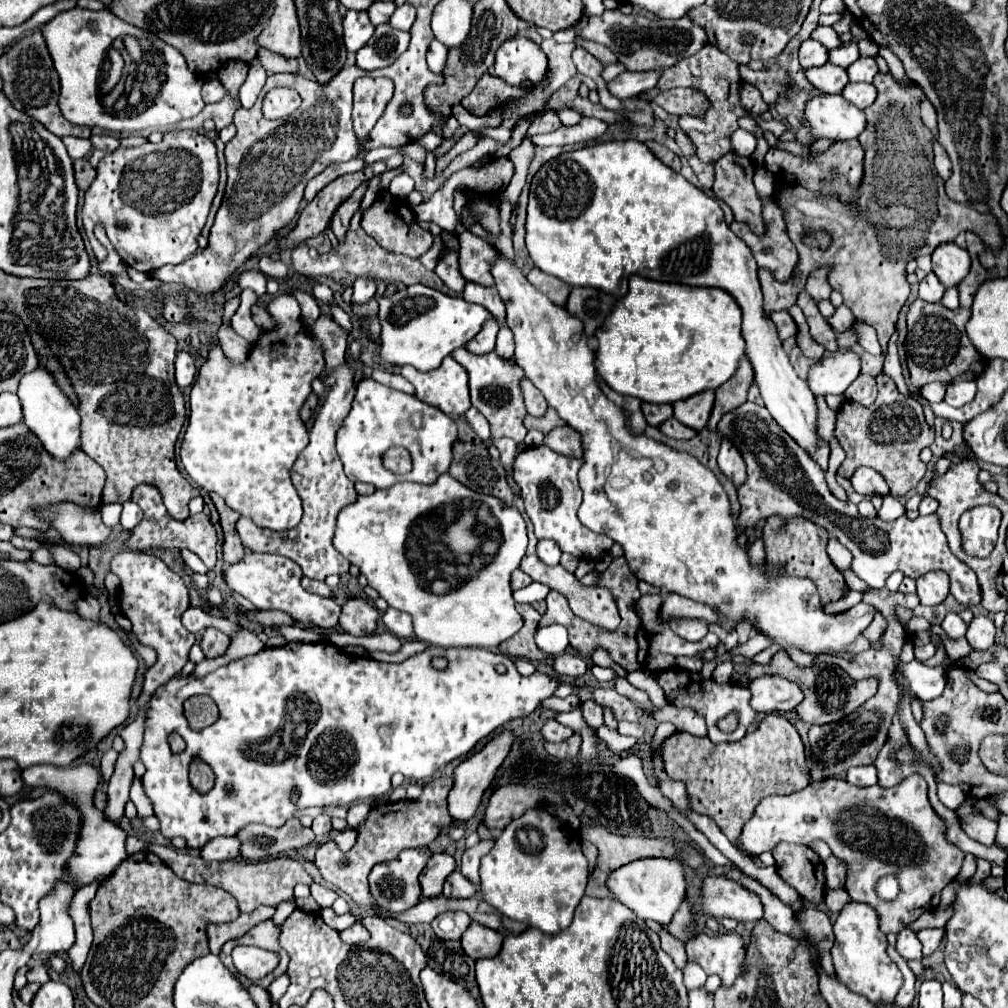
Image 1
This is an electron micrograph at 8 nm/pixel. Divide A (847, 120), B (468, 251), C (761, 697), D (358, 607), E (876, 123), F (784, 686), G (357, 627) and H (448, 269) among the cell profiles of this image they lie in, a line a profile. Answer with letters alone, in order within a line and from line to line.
A
B
C F
D G
E
H

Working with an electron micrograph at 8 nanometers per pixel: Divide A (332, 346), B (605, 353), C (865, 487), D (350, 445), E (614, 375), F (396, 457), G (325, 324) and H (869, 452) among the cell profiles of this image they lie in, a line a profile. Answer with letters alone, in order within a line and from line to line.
A G
B E
C
D
F
H

